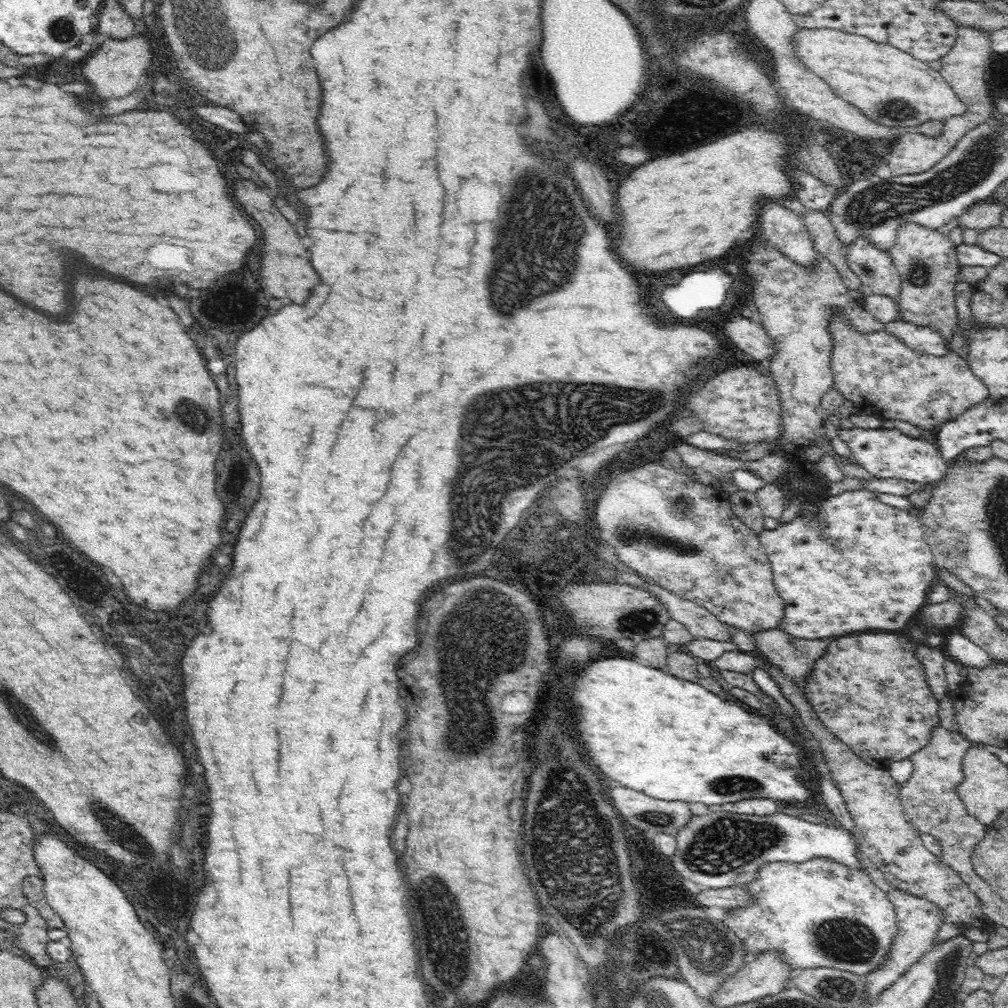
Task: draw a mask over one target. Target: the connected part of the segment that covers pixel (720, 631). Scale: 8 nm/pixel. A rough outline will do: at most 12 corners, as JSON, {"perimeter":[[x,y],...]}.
{"perimeter":[[646,580],[638,587],[666,607],[695,640],[727,642],[737,630]]}

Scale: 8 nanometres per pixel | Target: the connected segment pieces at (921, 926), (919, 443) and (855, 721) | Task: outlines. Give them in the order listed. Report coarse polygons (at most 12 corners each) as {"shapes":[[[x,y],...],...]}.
{"shapes":[[[894,889],[898,934],[883,964],[864,976],[876,1003],[938,938],[933,902]],[[840,427],[863,488],[906,497],[951,465],[930,439]],[[832,639],[802,688],[864,762],[908,760],[940,725],[917,644]]]}

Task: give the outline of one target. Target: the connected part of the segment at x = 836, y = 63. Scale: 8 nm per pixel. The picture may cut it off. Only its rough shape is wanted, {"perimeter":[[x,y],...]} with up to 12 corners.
{"perimeter":[[797,27],[799,64],[892,129],[965,104],[895,46]]}

